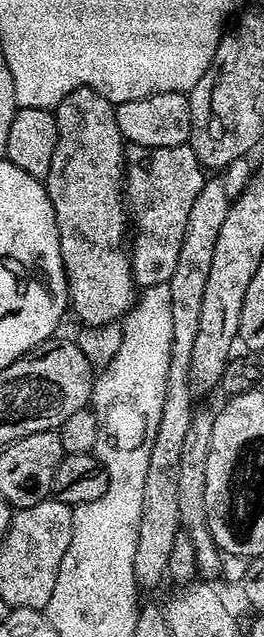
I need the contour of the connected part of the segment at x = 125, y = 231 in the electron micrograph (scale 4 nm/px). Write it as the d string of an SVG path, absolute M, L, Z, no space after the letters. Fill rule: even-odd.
M78 88L65 94L53 111L59 133L45 187L55 211L61 262L67 273L69 308L83 319L86 327L113 324L122 321L137 299L137 285L131 273L129 212L125 207L125 141L117 126L115 105L92 88Z

